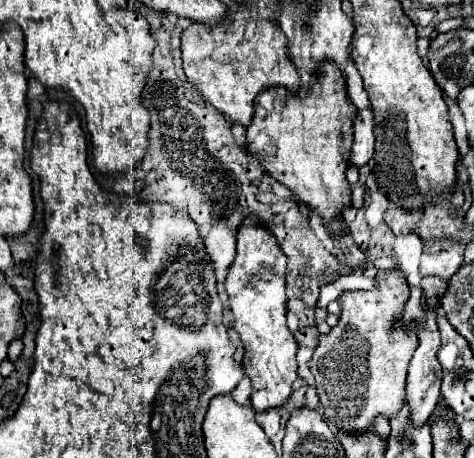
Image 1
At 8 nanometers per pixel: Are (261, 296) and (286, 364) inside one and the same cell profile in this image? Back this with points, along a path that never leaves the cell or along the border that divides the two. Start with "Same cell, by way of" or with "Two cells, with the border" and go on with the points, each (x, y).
Same cell, by way of (284, 362)

